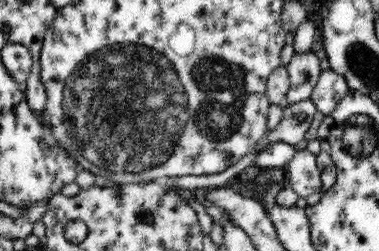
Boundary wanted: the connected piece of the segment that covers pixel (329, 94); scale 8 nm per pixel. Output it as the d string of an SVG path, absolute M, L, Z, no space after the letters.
M328 69L321 72L311 94L316 108L324 115L330 115L339 100L349 91L348 81L344 76Z

